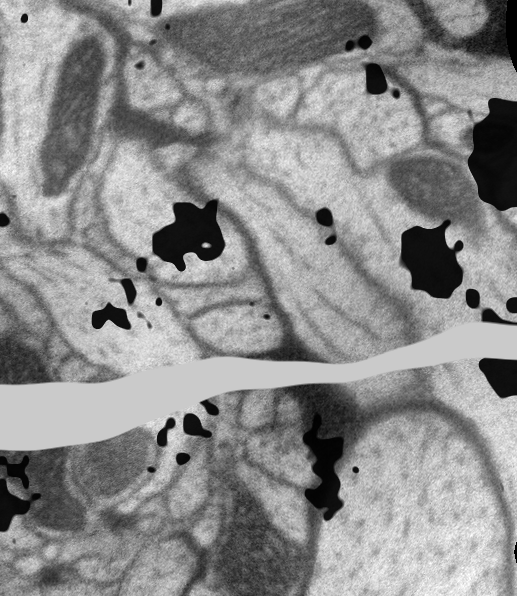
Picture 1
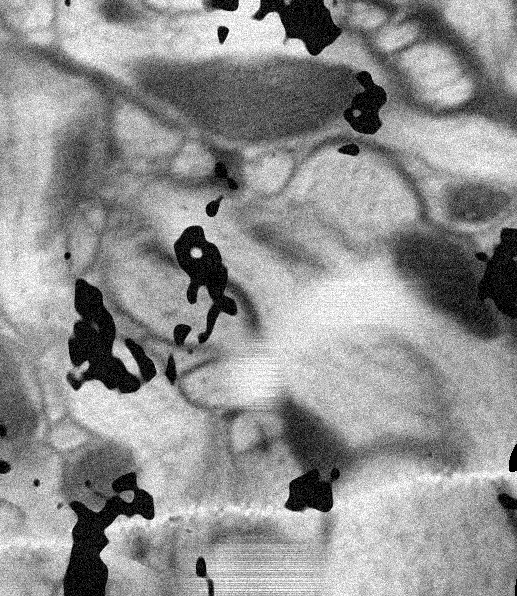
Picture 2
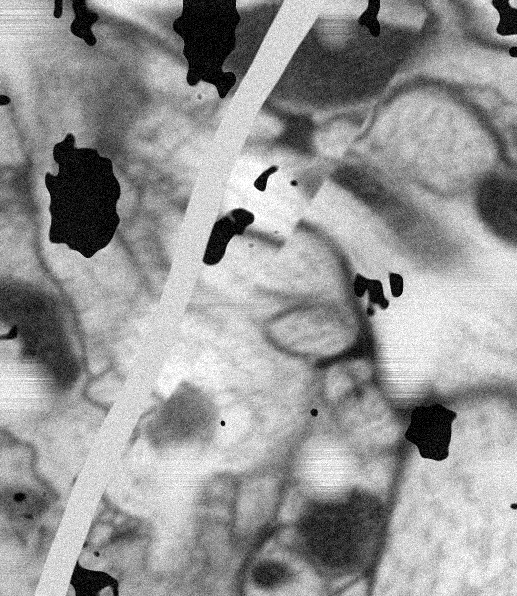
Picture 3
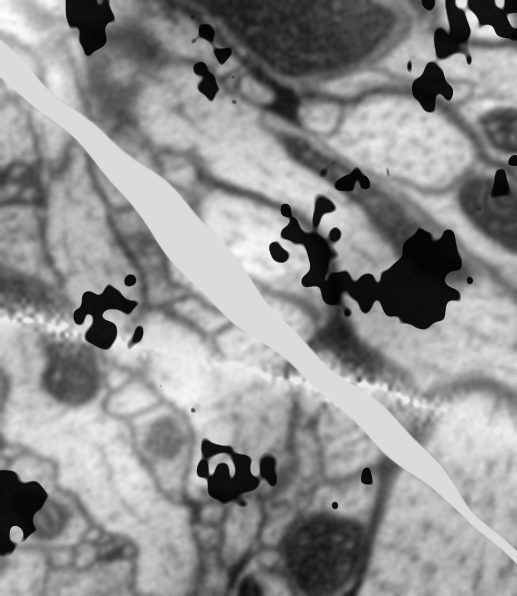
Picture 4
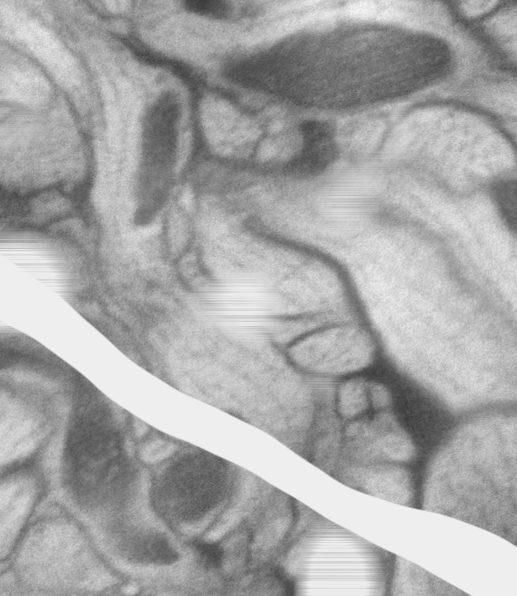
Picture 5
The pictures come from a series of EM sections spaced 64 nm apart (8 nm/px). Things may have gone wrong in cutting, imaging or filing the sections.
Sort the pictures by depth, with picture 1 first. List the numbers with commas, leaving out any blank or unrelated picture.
1, 5, 2, 3, 4

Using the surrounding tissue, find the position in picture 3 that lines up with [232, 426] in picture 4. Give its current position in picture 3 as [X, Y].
[248, 410]

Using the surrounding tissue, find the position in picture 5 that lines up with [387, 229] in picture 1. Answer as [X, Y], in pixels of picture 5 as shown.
[486, 241]

